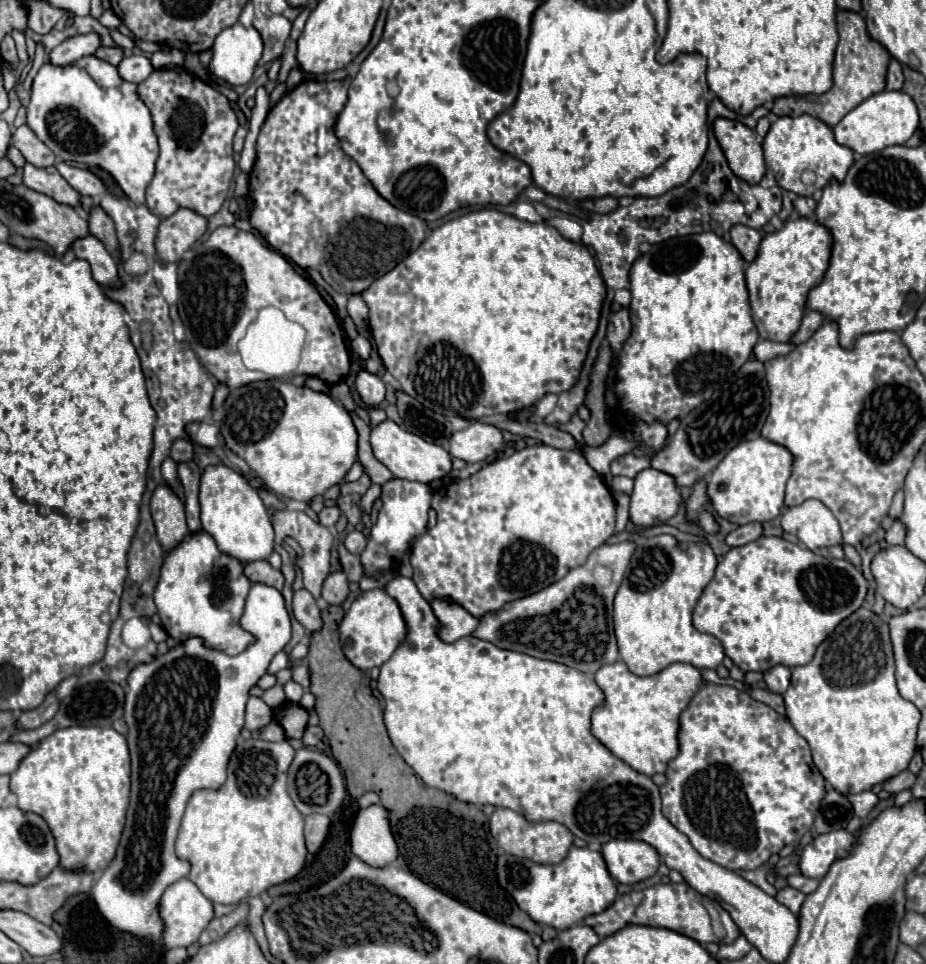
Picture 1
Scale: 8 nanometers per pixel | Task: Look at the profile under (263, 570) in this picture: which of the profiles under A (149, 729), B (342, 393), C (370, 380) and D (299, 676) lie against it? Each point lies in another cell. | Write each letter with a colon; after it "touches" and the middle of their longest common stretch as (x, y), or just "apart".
A: touches (266, 585)
B: apart
C: apart
D: apart

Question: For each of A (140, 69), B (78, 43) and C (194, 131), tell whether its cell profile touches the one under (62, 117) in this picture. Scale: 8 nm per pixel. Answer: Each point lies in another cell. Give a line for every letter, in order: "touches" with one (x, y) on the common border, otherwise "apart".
A: touches (123, 78)
B: touches (69, 63)
C: touches (151, 121)

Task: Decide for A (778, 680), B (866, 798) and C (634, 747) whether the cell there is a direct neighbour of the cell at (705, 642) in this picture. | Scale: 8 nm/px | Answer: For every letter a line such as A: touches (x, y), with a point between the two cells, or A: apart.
A: apart
B: apart
C: touches (658, 671)

